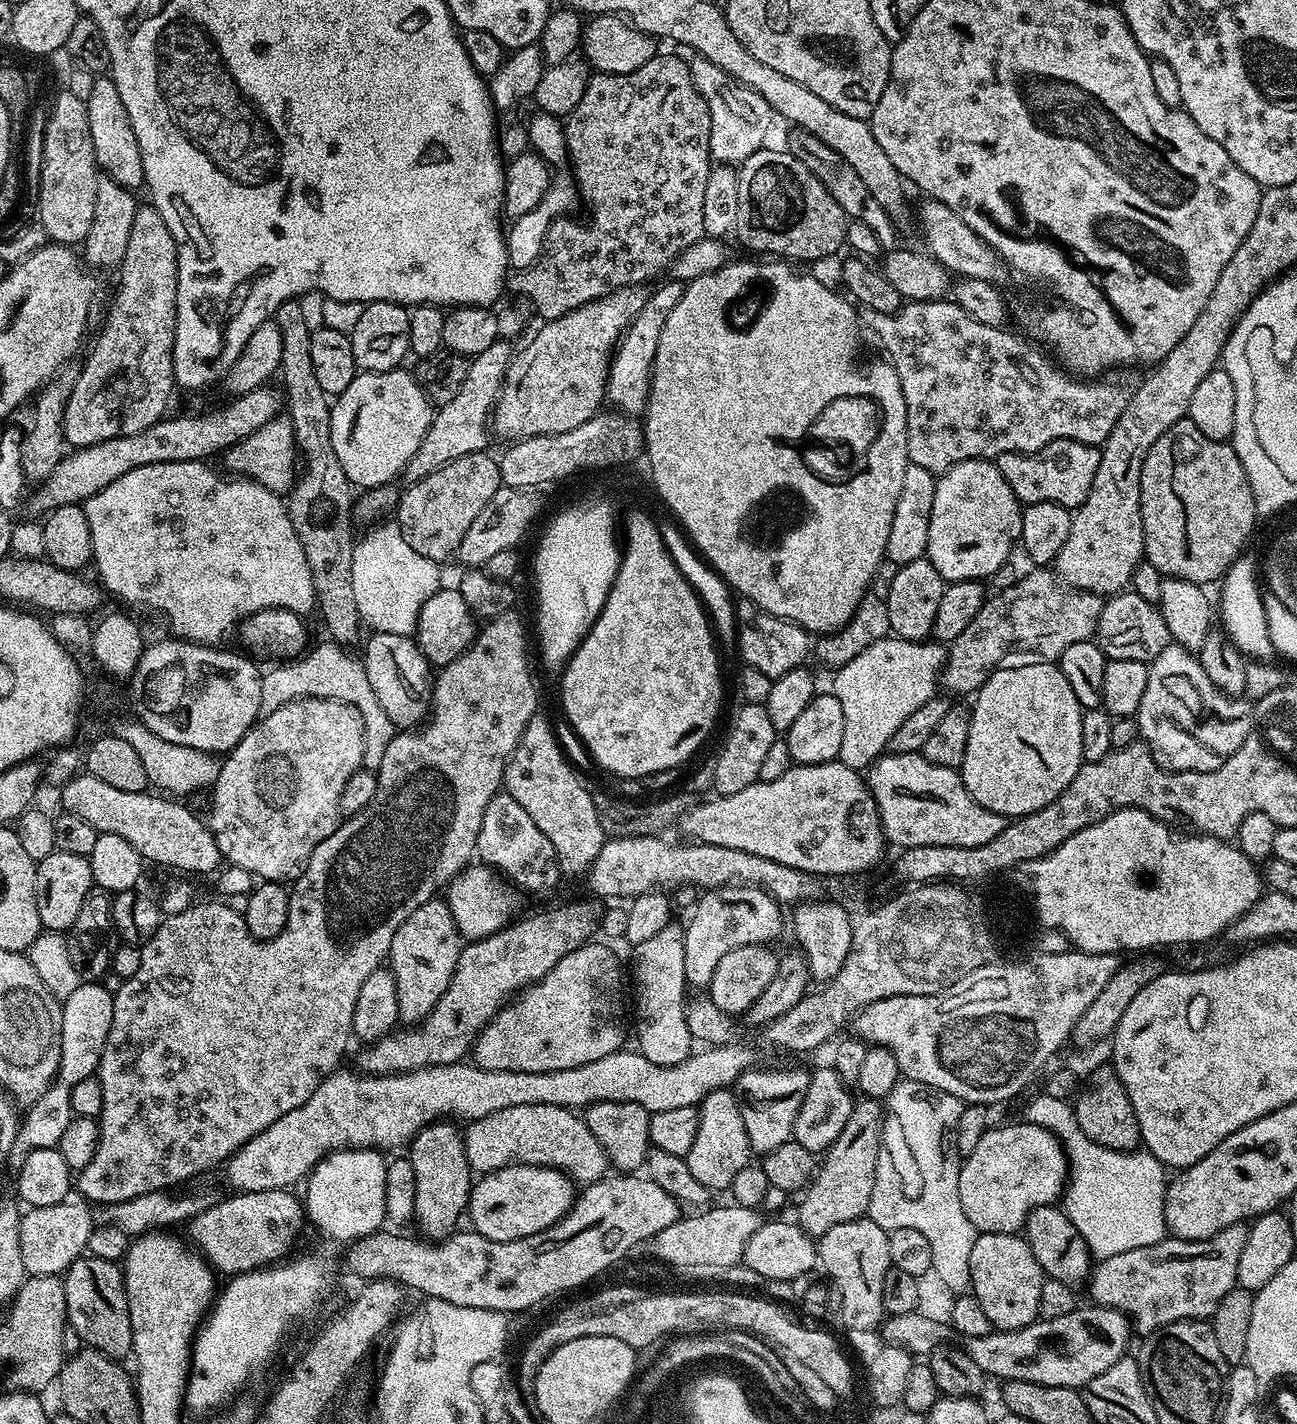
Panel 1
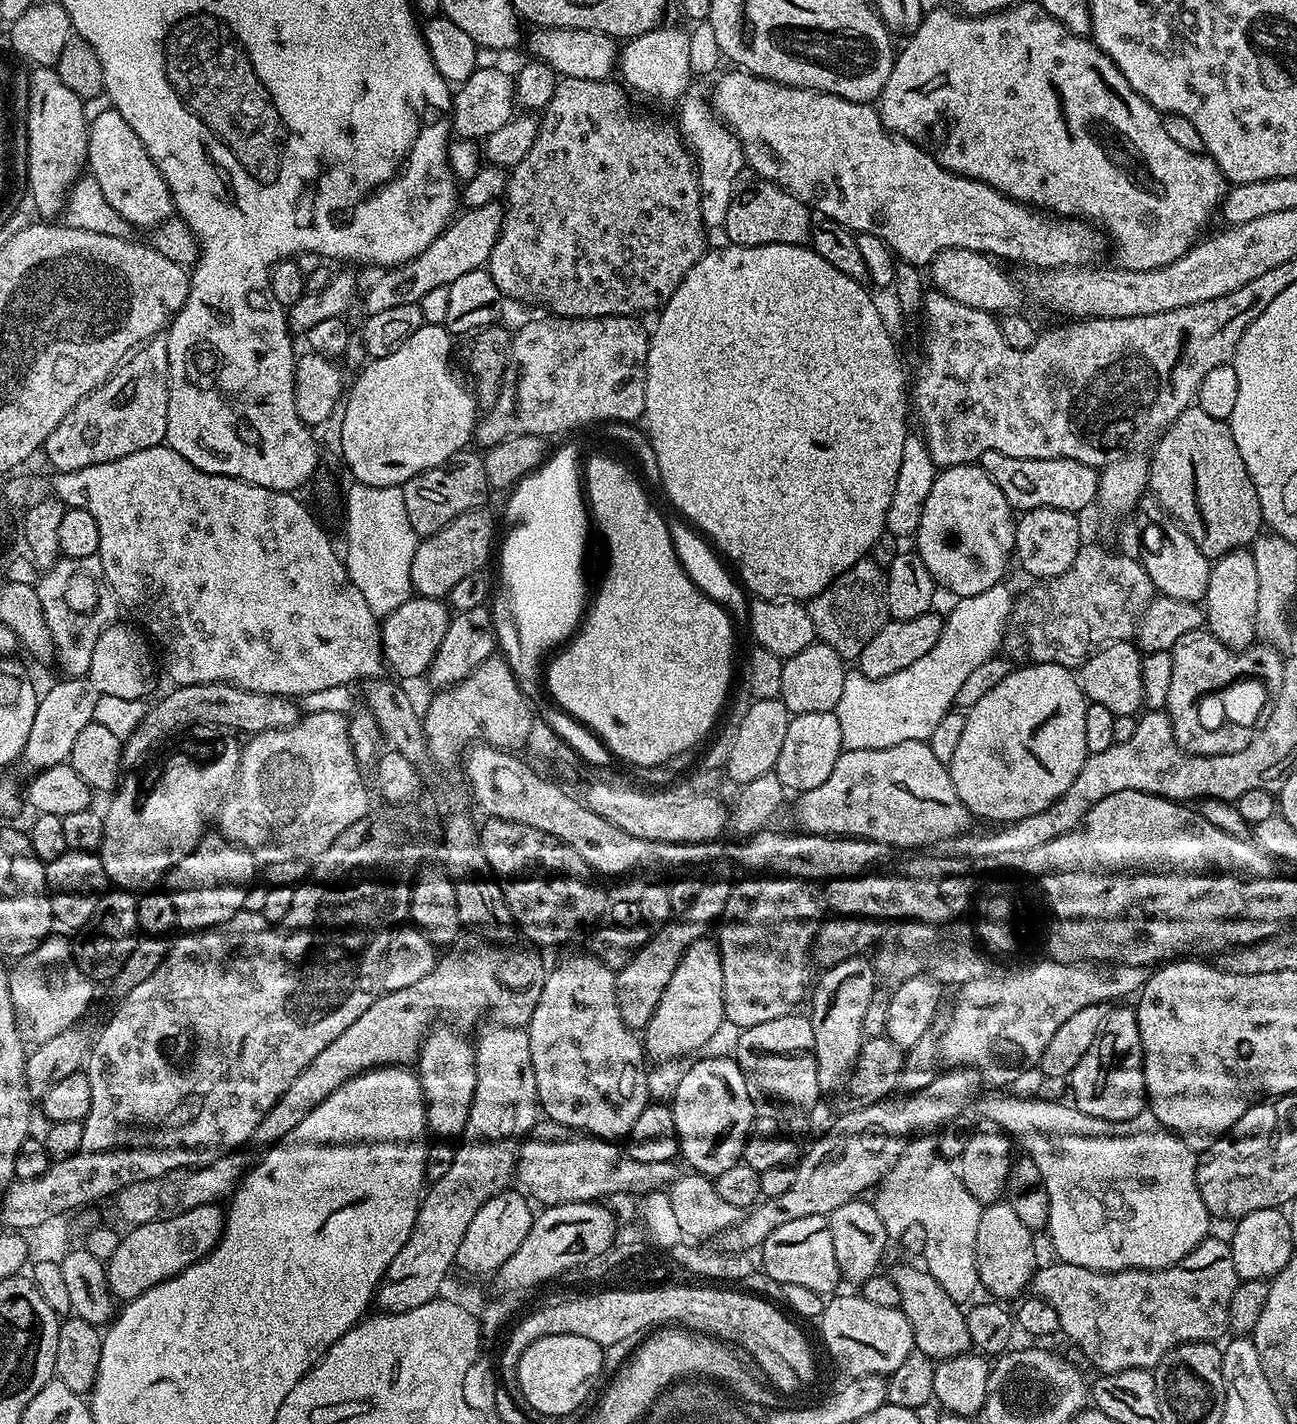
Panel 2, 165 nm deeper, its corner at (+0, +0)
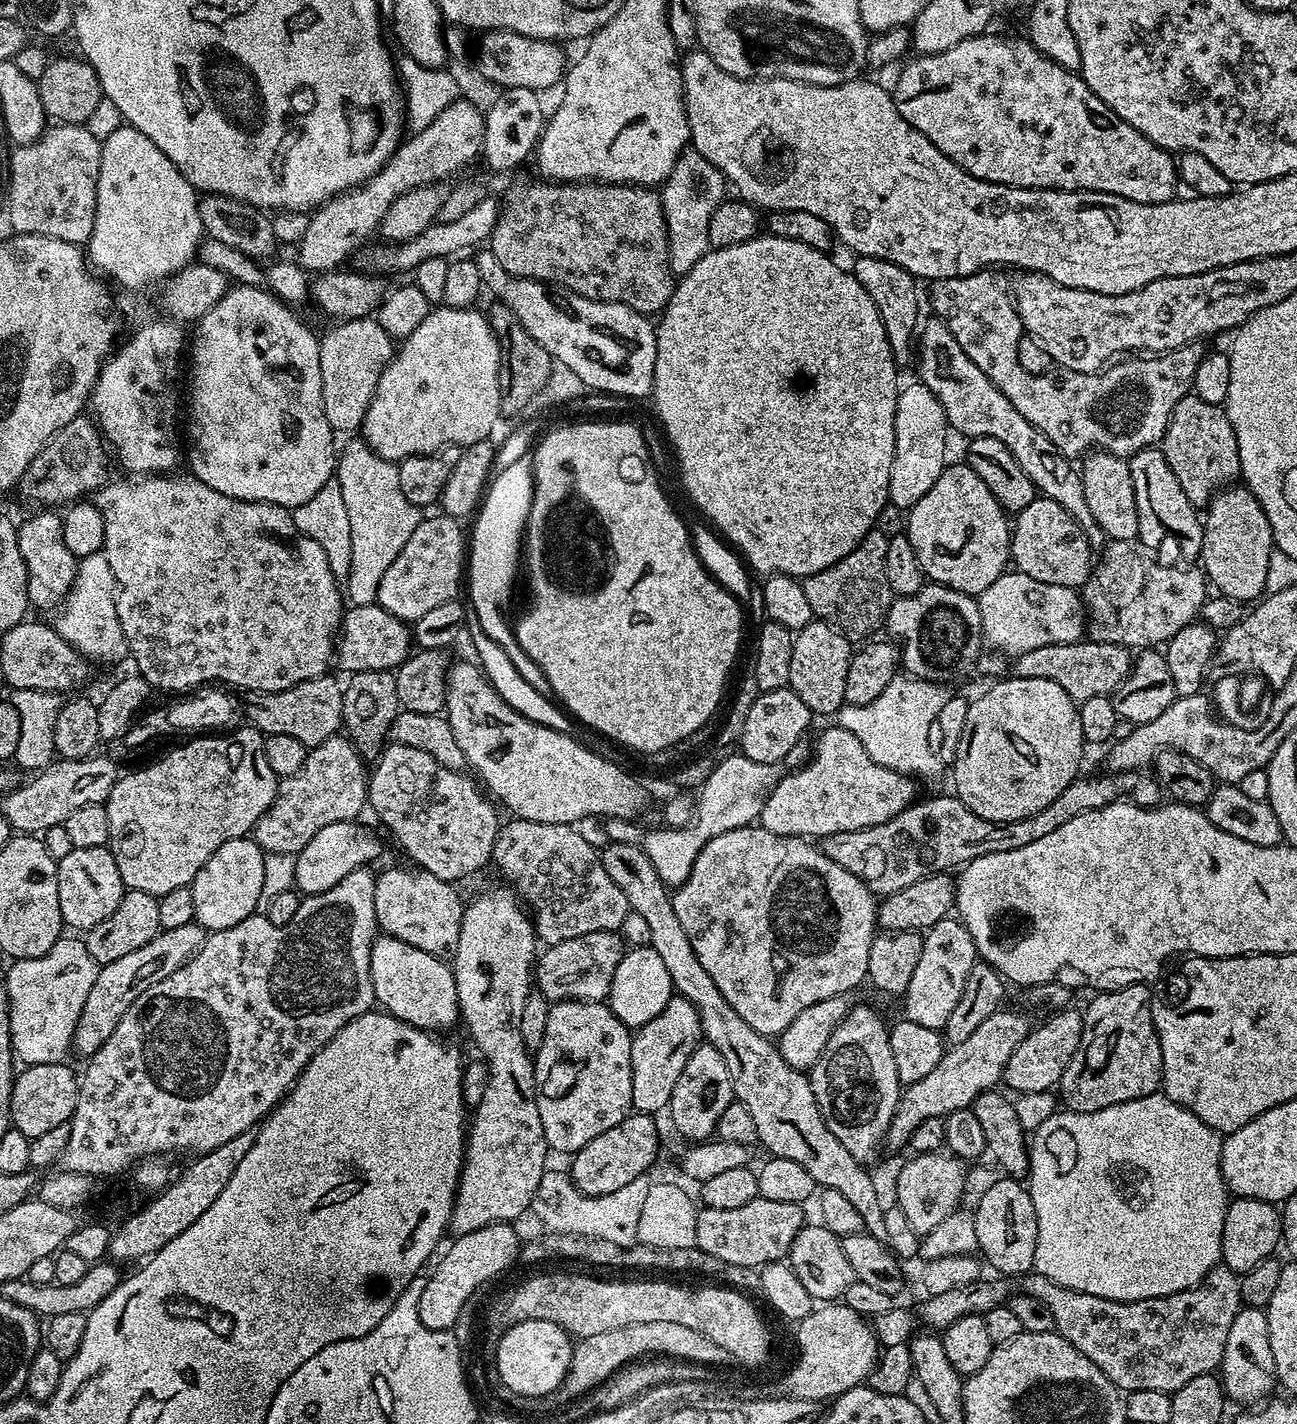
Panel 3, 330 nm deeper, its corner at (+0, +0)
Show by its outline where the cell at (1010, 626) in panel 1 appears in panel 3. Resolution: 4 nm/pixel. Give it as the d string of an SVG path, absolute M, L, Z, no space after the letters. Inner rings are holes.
M1109 539L1102 549L1104 557L1095 561L1092 572L1088 575L1088 580L1082 589L1082 599L1086 609L1086 632L1089 637L1098 642L1106 642L1107 644L1121 644L1122 647L1129 650L1152 650L1157 646L1167 645L1170 638L1174 638L1174 634L1178 634L1178 630L1182 630L1182 626L1193 623L1200 615L1200 608L1210 595L1210 585L1201 569L1196 566L1184 566L1188 568L1167 568L1164 564L1159 564L1152 557L1152 552L1146 545L1140 544L1139 539L1130 541L1116 541Z

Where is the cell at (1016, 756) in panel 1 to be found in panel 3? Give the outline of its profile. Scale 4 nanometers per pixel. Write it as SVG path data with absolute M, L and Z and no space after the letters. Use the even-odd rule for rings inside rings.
M1017 676L1007 679L998 681L969 703L962 742L958 742L956 761L950 766L952 780L956 783L956 799L974 810L978 818L986 818L995 824L1009 824L1030 818L1030 814L1038 814L1038 810L1046 810L1046 806L1077 779L1081 771L1080 759L1086 749L1077 701L1072 700L1058 682L1050 682L1050 678Z

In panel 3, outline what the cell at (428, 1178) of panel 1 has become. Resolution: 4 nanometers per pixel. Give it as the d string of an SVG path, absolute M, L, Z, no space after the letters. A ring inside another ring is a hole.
M380 934L370 950L370 976L375 1003L388 1015L433 1034L458 1024L460 999L454 986L454 974L441 957L418 950L418 946L410 946L396 936Z

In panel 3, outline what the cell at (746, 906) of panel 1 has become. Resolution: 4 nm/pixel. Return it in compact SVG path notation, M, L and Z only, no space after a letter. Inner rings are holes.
M673 995L665 1009L652 1021L639 1027L632 1037L633 1109L649 1114L663 1113L674 1094L674 1082L678 1082L682 1066L686 1066L686 1062L701 1043L698 1010L684 996Z

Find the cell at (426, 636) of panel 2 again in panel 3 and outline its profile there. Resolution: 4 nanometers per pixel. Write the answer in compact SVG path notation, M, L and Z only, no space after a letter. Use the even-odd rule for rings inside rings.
M378 603L352 606L344 613L334 650L334 664L344 674L366 670L392 672L408 659L413 648L413 629L405 621L390 614Z

